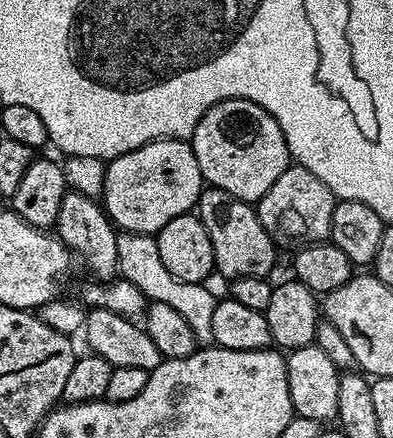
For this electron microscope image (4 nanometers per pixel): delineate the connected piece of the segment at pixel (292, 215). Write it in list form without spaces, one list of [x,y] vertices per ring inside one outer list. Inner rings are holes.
[[[292,165],[273,181],[273,189],[265,193],[257,204],[261,225],[270,233],[272,239],[294,245],[322,243],[330,236],[331,218],[337,196],[321,182],[309,169]]]

